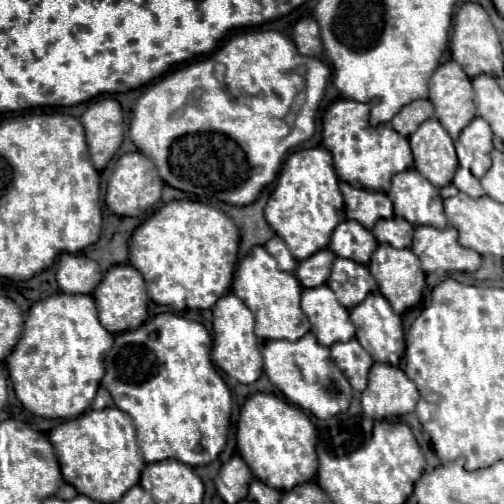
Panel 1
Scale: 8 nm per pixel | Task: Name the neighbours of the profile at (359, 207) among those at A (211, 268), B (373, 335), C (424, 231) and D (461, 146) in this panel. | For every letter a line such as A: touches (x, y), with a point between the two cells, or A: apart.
A: apart
B: apart
C: apart
D: apart

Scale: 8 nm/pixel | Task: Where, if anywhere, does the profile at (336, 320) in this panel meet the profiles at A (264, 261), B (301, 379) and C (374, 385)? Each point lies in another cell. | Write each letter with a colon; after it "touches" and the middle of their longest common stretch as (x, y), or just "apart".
A: touches (303, 311)
B: touches (317, 340)
C: apart

